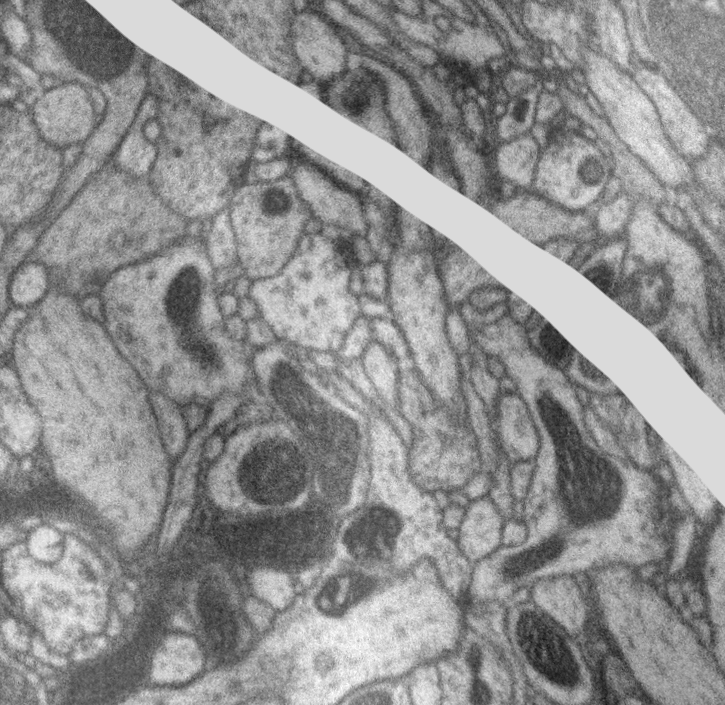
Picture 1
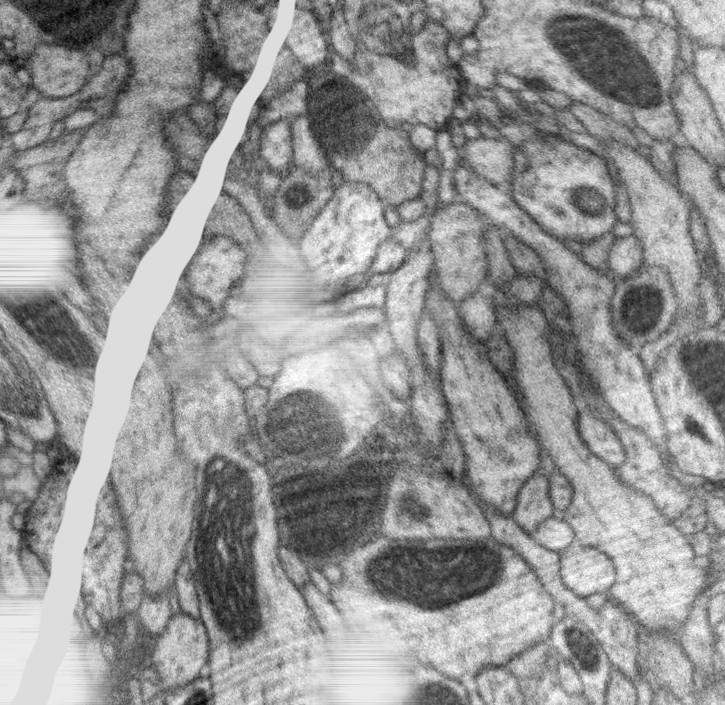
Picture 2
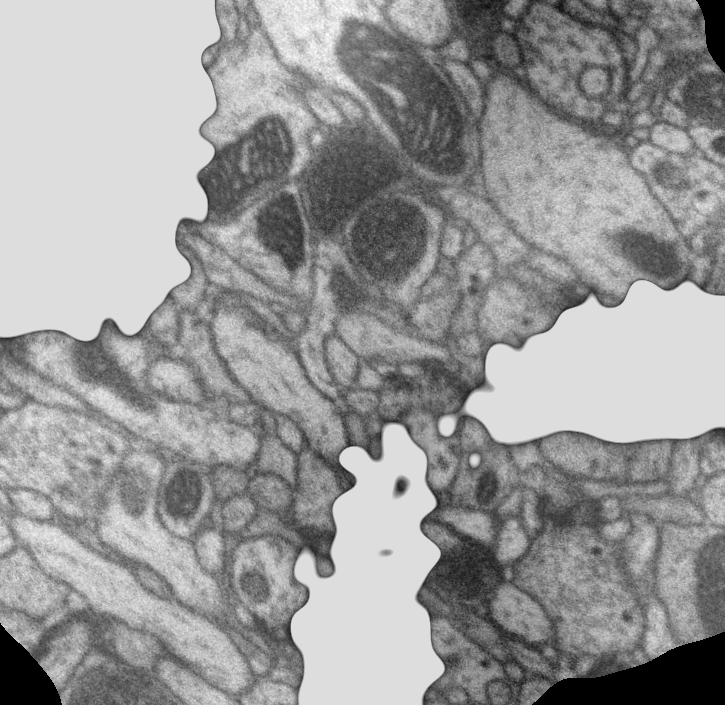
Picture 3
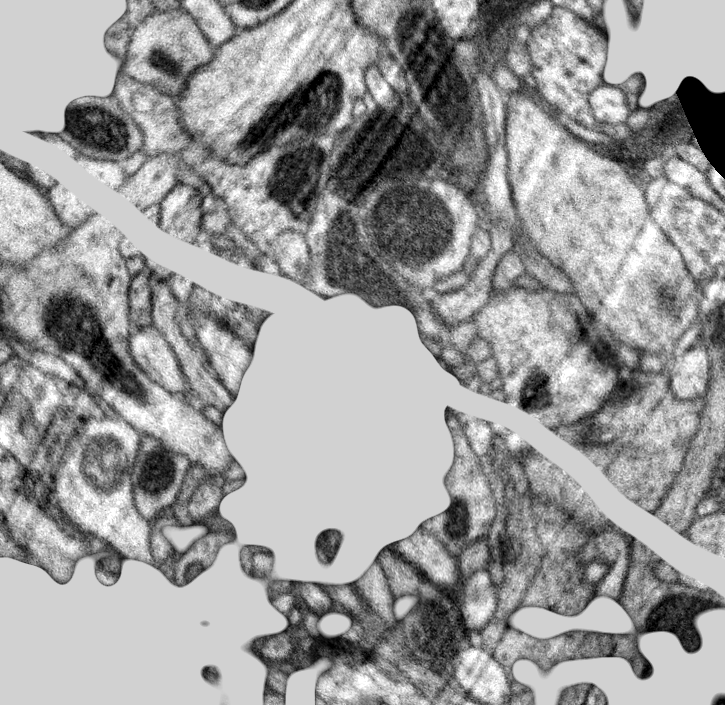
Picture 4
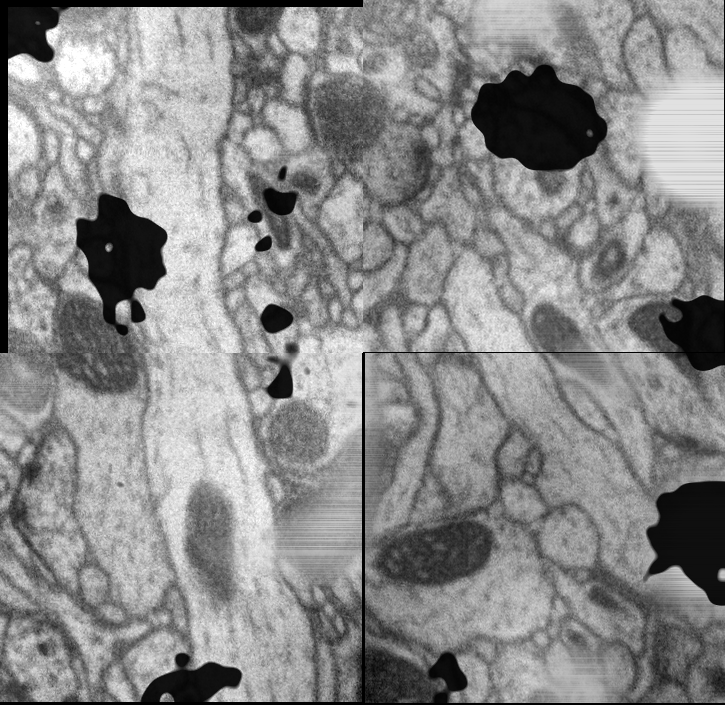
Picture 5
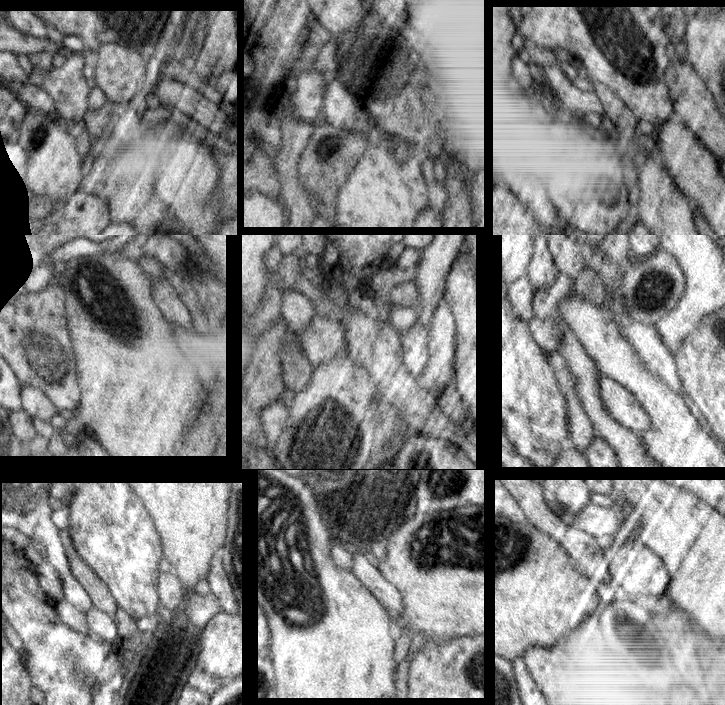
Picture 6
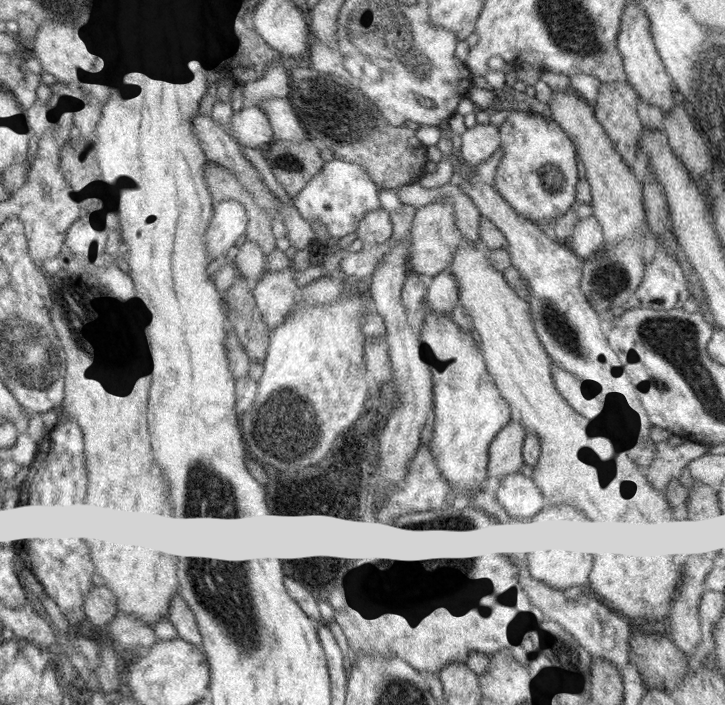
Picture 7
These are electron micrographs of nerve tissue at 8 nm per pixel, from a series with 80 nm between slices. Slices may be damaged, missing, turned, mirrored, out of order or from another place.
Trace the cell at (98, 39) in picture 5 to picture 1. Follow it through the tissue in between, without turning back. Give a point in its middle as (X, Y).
(65, 112)

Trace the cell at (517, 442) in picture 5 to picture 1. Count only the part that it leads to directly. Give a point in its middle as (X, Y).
(480, 533)

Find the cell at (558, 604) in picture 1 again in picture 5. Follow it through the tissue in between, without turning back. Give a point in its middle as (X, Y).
(567, 537)

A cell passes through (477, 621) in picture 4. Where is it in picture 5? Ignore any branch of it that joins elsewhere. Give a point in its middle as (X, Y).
(263, 145)

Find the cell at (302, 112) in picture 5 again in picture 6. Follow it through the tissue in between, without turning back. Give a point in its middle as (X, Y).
(343, 112)

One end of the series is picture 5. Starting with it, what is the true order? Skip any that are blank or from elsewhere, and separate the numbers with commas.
5, 7, 2, 6, 3, 4, 1

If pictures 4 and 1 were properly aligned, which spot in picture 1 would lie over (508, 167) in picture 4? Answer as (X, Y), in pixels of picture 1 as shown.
(167, 508)

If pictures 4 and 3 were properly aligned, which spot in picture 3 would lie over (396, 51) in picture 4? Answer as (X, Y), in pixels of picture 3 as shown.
(347, 76)

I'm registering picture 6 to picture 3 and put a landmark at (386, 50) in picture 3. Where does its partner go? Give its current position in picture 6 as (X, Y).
(285, 601)

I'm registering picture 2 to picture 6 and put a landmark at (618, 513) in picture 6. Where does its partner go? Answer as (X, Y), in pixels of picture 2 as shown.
(576, 527)

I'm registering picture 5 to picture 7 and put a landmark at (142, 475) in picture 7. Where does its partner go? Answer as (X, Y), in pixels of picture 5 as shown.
(140, 488)

